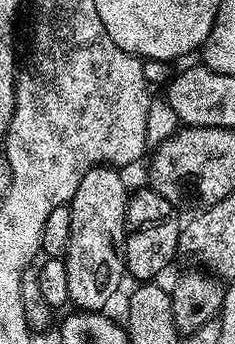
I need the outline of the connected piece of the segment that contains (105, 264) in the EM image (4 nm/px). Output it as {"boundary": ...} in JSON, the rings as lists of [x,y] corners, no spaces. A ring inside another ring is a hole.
{"boundary":[[[111,166],[91,168],[82,182],[78,182],[78,190],[70,205],[70,246],[68,255],[63,257],[66,266],[66,283],[70,286],[70,304],[73,309],[82,312],[104,312],[108,299],[120,288],[120,279],[125,279],[124,266],[124,215],[128,209],[130,188],[124,185],[119,171]]]}

